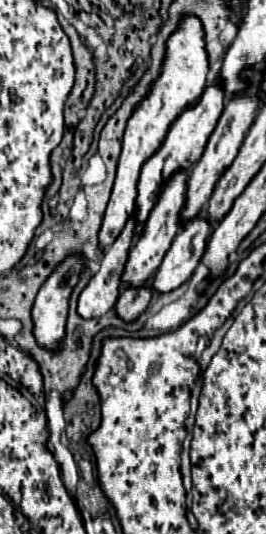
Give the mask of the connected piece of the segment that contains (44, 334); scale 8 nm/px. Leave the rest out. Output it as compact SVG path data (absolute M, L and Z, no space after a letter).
M67 258L67 262L63 262L63 266L59 266L59 270L55 270L47 282L41 286L33 310L31 310L31 318L33 318L33 334L35 340L39 342L39 346L47 348L47 350L59 350L65 338L65 320L67 320L67 304L69 304L69 296L71 290L75 286L75 282L79 280L79 258Z

